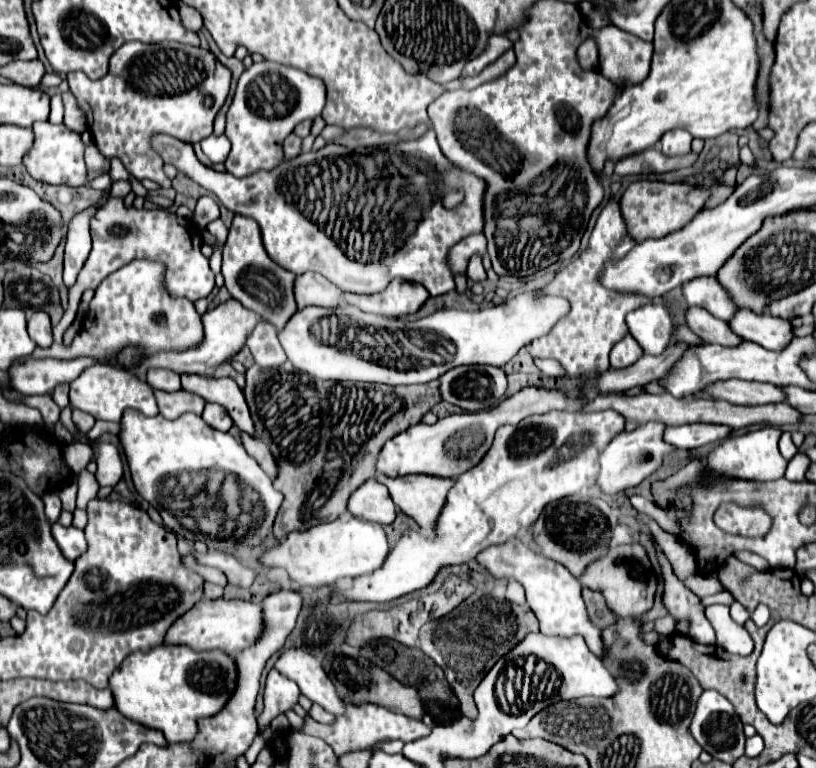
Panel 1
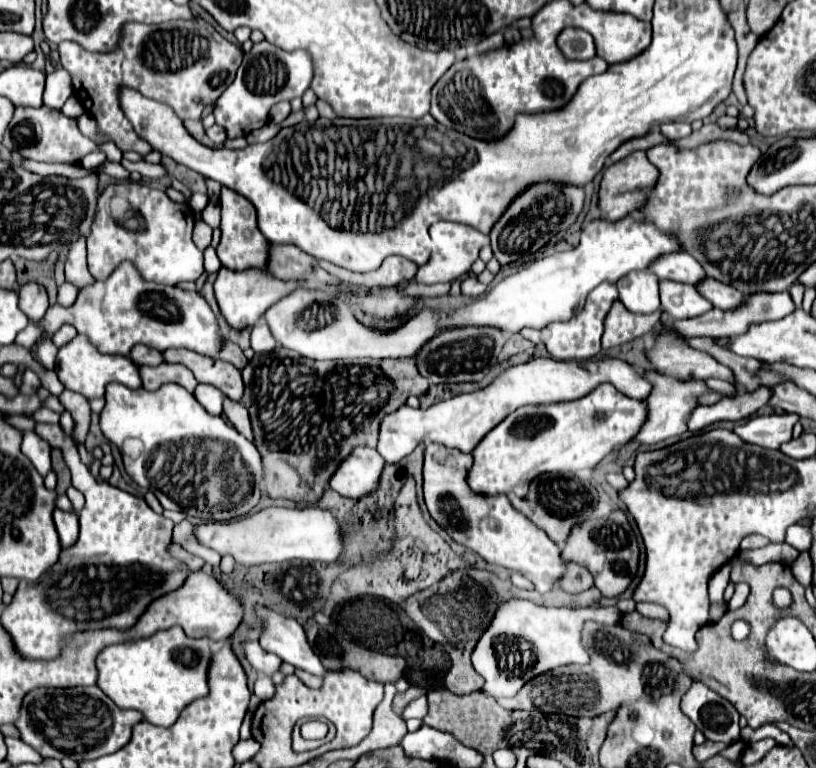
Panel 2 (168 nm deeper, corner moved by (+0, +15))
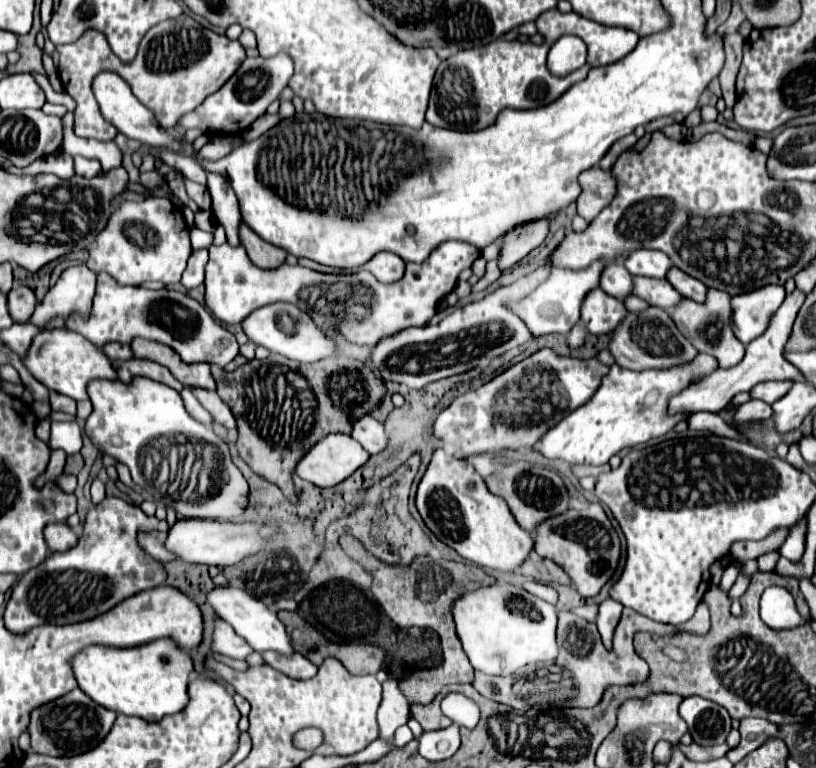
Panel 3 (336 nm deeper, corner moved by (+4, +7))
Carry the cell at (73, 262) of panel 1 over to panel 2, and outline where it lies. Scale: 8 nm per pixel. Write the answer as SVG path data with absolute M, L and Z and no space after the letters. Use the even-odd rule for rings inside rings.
M79 237L75 243L71 243L67 261L65 261L65 277L69 283L77 285L79 289L93 283L95 279L87 271L87 261L85 261L85 237Z

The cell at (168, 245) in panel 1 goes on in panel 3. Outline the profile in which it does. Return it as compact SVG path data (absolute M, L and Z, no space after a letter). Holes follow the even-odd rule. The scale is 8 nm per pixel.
M149 197L139 203L123 201L111 215L107 227L89 247L87 267L95 273L109 273L119 285L139 285L143 281L179 283L191 255L189 227L179 207L165 197Z

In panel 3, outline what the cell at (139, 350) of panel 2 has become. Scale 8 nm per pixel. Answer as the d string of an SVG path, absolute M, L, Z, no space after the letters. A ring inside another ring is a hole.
M109 343L109 345L103 345L103 353L109 357L109 359L133 359L133 353L129 349L129 345L121 345L121 343Z

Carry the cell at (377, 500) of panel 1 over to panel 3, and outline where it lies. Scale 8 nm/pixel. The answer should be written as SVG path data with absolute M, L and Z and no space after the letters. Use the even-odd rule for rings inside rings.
M331 433L301 457L295 473L317 487L333 487L347 479L367 459L369 453L349 435Z

